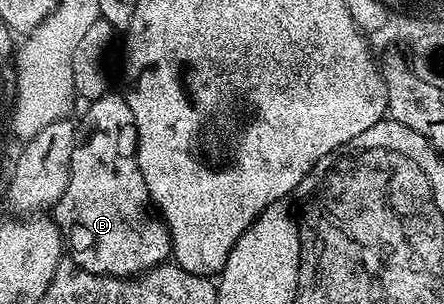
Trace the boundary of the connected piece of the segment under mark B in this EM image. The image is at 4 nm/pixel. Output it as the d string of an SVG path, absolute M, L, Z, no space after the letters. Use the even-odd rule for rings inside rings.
M108 93L102 95L100 99L92 99L86 104L87 116L83 119L83 127L78 128L78 142L73 149L73 157L71 158L71 176L69 177L69 185L65 189L63 196L59 198L58 203L53 208L53 218L59 224L60 231L65 236L66 246L69 248L70 258L81 269L85 269L89 273L97 273L98 275L112 275L115 279L130 279L138 277L146 272L153 270L154 267L166 264L172 258L171 253L171 234L167 228L167 224L157 214L147 192L145 185L145 177L141 177L141 169L139 168L139 142L137 141L137 125L133 121L133 109L129 109L126 98L122 94L114 95Z

